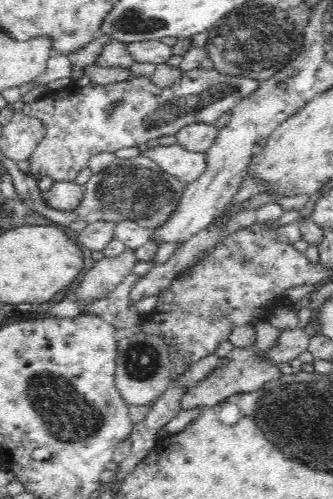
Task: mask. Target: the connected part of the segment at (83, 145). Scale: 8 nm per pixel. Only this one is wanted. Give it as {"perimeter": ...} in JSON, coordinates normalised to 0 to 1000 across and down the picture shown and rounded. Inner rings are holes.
{"perimeter":[[[592,136],[489,180],[471,176],[447,156],[423,156],[318,172],[219,168],[189,180],[144,184],[120,200],[60,210],[66,224],[123,240],[138,255],[135,277],[87,317],[90,347],[111,361],[141,351],[165,365],[219,365],[243,337],[264,333],[282,309],[345,305],[387,293],[411,293],[429,305],[441,299],[435,285],[450,277],[523,273],[568,248],[640,251],[781,172],[784,164],[754,156]]]}

